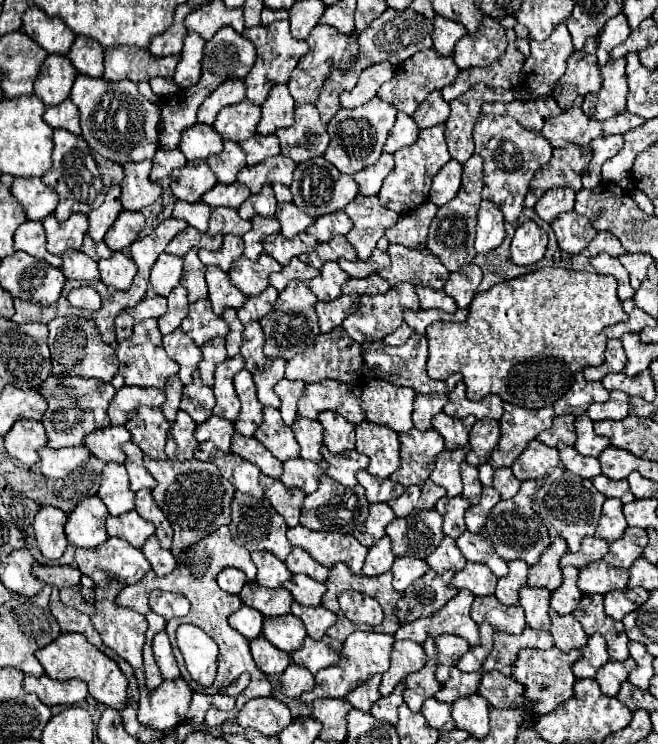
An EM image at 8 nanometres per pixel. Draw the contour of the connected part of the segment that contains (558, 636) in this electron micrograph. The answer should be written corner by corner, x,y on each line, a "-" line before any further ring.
550,610
550,618
552,618
550,634
554,636
554,642
562,652
570,652
574,648
586,646
588,636
586,636
582,624
572,614
560,616
554,610

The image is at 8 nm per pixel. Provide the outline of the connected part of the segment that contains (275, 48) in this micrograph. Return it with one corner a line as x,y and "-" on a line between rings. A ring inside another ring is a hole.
280,20
280,22
274,22
270,26
252,26
252,28
246,28
244,30
244,38
248,38
256,50
258,50
258,58
256,58
256,64
254,68
250,70
250,74
244,78
246,82
246,98
252,102
252,104
262,104
270,92
272,86
276,84
286,84
292,70
296,68
300,56
304,56
308,52
308,44
302,40
296,40
292,38
290,34
290,26
288,26
288,20

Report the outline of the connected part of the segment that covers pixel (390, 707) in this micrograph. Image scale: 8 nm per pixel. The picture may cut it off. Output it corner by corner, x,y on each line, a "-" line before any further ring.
400,682
394,692
390,696
382,696
374,708
370,710
370,714
382,722
388,722
388,724
396,724
398,722
398,706
404,702
402,700
402,692
404,692
404,684

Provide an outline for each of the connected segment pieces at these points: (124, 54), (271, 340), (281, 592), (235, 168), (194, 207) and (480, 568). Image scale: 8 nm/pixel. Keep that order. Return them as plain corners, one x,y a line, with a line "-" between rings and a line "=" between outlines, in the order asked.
114,46
106,50
104,56
104,74
102,78
118,82
118,80
150,80
152,76
172,76
180,56
166,56
156,58
150,56
144,48
130,48
130,46
=
290,282
278,296
276,304
274,304
274,312
268,312
260,324
266,336
266,344
264,344
264,354
270,356
280,356
284,360
294,358
296,354
302,354
308,350
308,346
314,342
314,338
320,334
318,328
318,318
314,312
314,304
316,304
316,296
310,292
310,288
306,286
306,282
=
246,582
242,592
240,592
242,604
256,608
262,616
274,618
274,616
284,616
290,614
290,606
294,604
294,598
286,588
276,588
276,590
266,590
260,588
256,582
=
226,140
224,150
218,156
212,156
208,160
210,170
216,174
220,184
236,182
236,174
246,166
246,154
242,152
238,142
=
176,202
174,206
174,218
180,218
180,220
186,220
190,226
194,226
198,232
206,232
208,228
208,220
210,220
210,212
212,208
204,202
198,202
198,204
186,204
186,202
=
466,564
466,568
462,572
458,572
452,578
452,586
454,588
466,588
470,590
474,596
490,596
494,594
498,578
484,566
484,564

